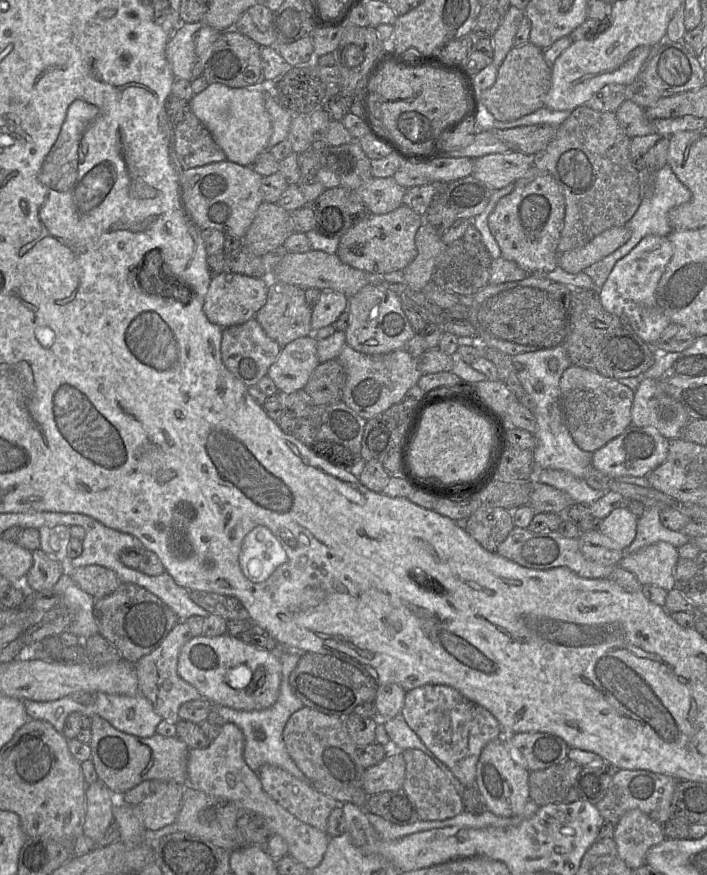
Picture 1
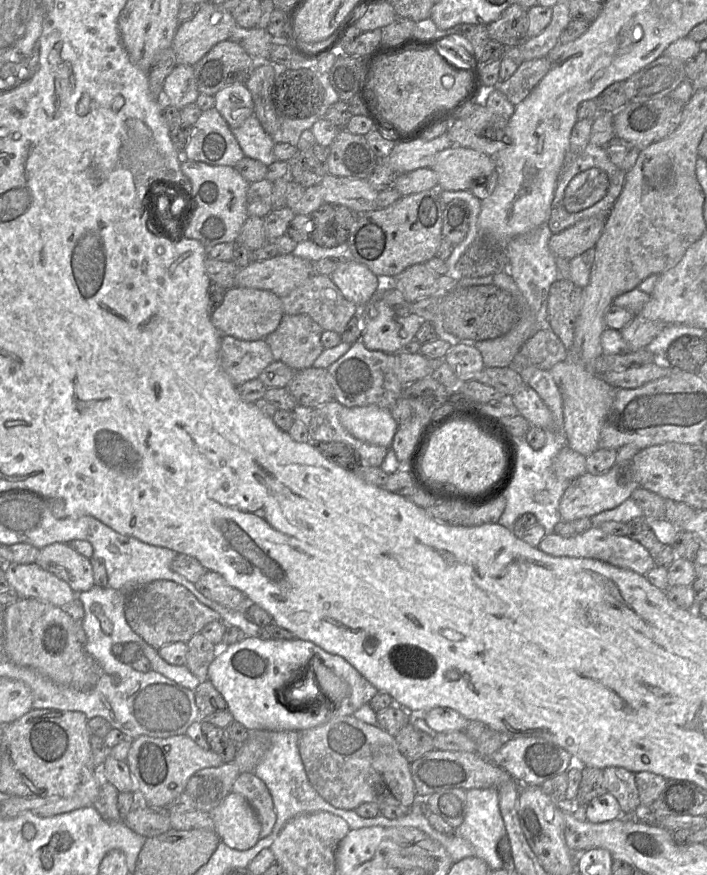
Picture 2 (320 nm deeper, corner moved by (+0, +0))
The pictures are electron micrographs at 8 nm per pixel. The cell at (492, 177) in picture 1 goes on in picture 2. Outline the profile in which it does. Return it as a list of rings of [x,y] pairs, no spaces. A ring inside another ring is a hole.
[[[452,145],[437,154],[431,168],[437,175],[439,190],[462,191],[470,190],[477,181],[477,185],[484,183],[484,178],[490,176],[496,170],[496,162],[494,158],[482,152]]]

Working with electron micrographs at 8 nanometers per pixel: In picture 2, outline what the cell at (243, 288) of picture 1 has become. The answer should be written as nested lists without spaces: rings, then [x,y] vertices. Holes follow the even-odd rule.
[[[231,287],[225,291],[221,304],[211,310],[210,320],[220,336],[233,336],[239,340],[265,339],[280,324],[284,316],[282,299],[274,293],[253,288]]]

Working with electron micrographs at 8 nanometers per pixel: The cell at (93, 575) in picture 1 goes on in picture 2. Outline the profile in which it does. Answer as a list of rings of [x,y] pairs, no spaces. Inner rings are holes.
[[[53,543],[42,548],[35,563],[66,582],[76,594],[94,586],[90,560],[68,544]]]

